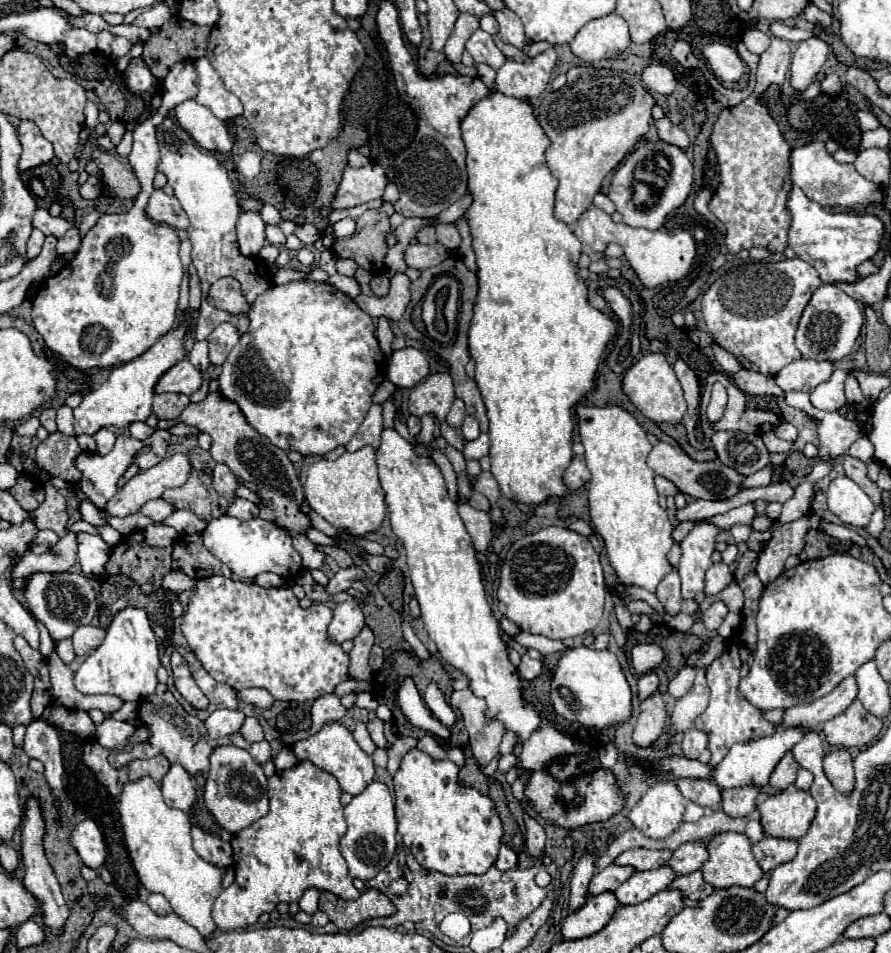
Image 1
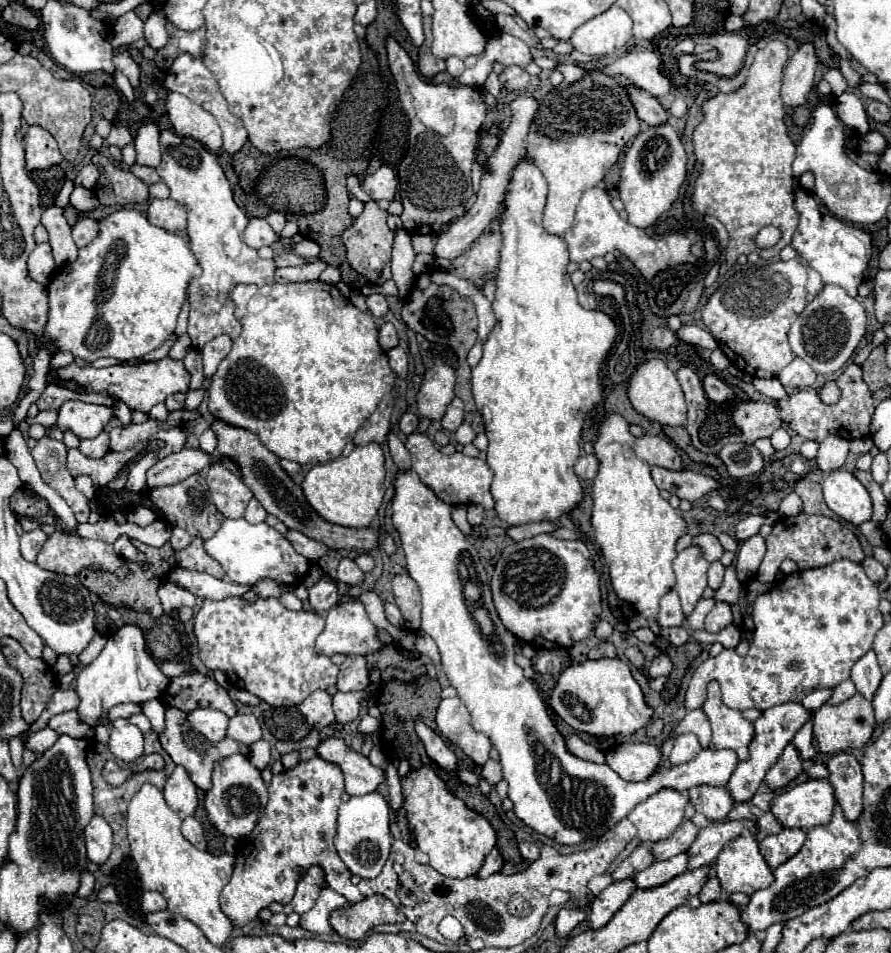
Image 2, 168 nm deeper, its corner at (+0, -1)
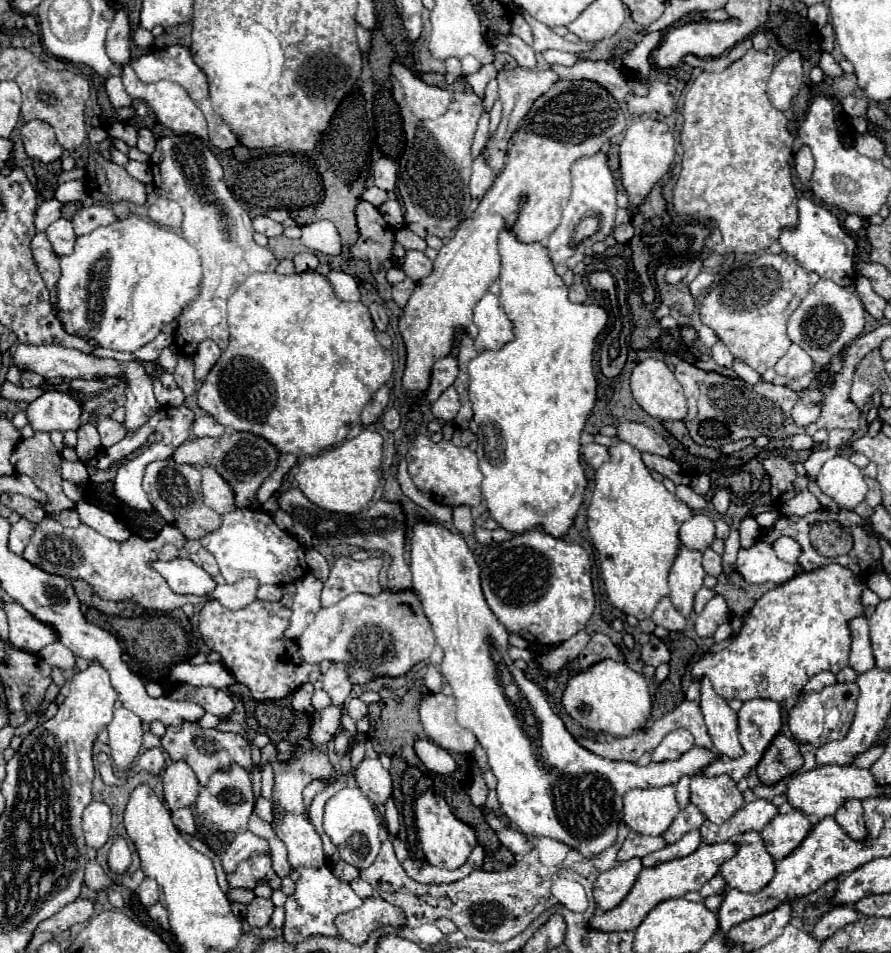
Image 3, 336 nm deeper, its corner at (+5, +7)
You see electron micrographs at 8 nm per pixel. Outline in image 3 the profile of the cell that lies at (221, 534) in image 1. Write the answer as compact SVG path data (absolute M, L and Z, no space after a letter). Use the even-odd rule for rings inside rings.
M236 508L224 514L222 520L222 526L216 532L204 536L200 542L216 558L226 584L234 584L252 576L260 584L286 586L308 574L304 548L292 534L280 530L268 512L260 508Z

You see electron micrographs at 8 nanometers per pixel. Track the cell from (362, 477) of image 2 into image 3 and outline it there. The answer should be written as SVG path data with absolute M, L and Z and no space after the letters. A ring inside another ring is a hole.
M364 428L362 434L352 440L346 440L344 444L334 446L322 454L304 458L294 478L304 496L316 506L330 512L358 514L370 504L374 490L380 482L380 460L382 436L374 428Z

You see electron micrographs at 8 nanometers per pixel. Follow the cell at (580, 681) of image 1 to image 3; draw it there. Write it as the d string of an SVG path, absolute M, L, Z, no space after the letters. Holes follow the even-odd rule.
M602 660L570 678L562 702L566 712L584 728L596 732L600 730L616 738L632 736L632 732L644 730L652 710L650 690L644 676L616 660Z

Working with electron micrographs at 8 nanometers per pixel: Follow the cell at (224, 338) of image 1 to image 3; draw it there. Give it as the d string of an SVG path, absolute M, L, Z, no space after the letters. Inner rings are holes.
M204 340L196 354L194 354L194 366L196 366L196 380L204 380L206 374L210 372L210 368L216 364L216 360L220 358L220 348L212 342L212 340Z

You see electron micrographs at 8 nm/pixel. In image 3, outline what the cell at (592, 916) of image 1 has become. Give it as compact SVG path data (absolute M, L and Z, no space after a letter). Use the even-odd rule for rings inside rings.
M632 858L624 864L616 864L614 868L602 872L594 882L594 900L598 908L602 910L616 908L632 890L640 870L642 870L642 860Z

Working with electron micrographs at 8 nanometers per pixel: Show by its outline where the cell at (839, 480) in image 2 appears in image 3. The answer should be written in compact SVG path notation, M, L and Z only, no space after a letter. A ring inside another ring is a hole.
M844 456L830 458L822 466L816 482L826 496L830 496L840 508L848 510L856 508L868 492L862 470Z

